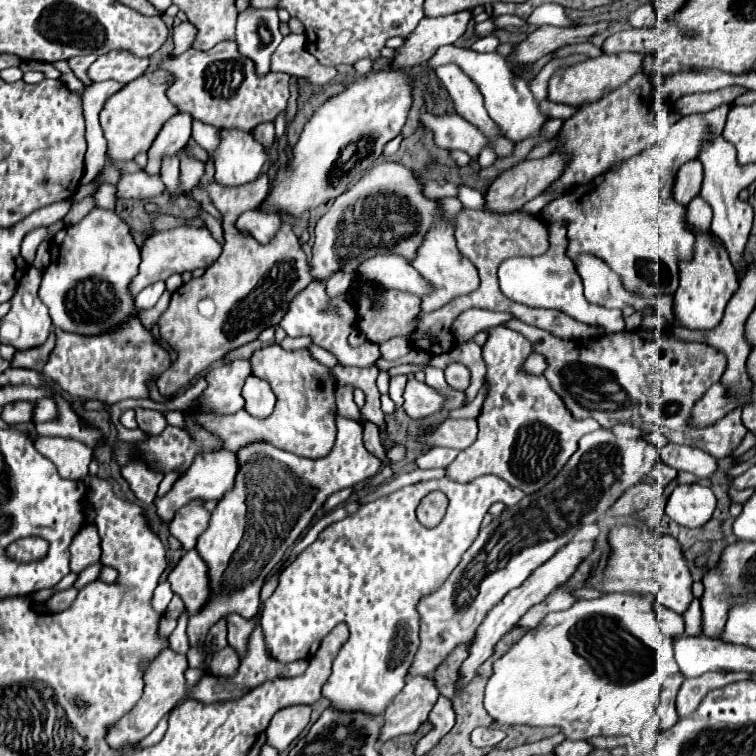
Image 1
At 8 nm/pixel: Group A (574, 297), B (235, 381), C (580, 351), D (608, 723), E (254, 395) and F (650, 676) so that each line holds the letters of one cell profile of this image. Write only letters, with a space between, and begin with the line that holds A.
A
B
C
D F
E

